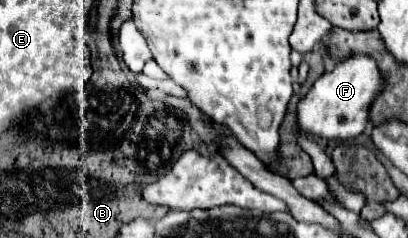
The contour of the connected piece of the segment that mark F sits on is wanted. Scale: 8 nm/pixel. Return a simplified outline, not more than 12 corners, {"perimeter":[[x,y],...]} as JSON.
{"perimeter":[[349,57],[297,105],[303,133],[353,141],[383,85],[377,63]]}

